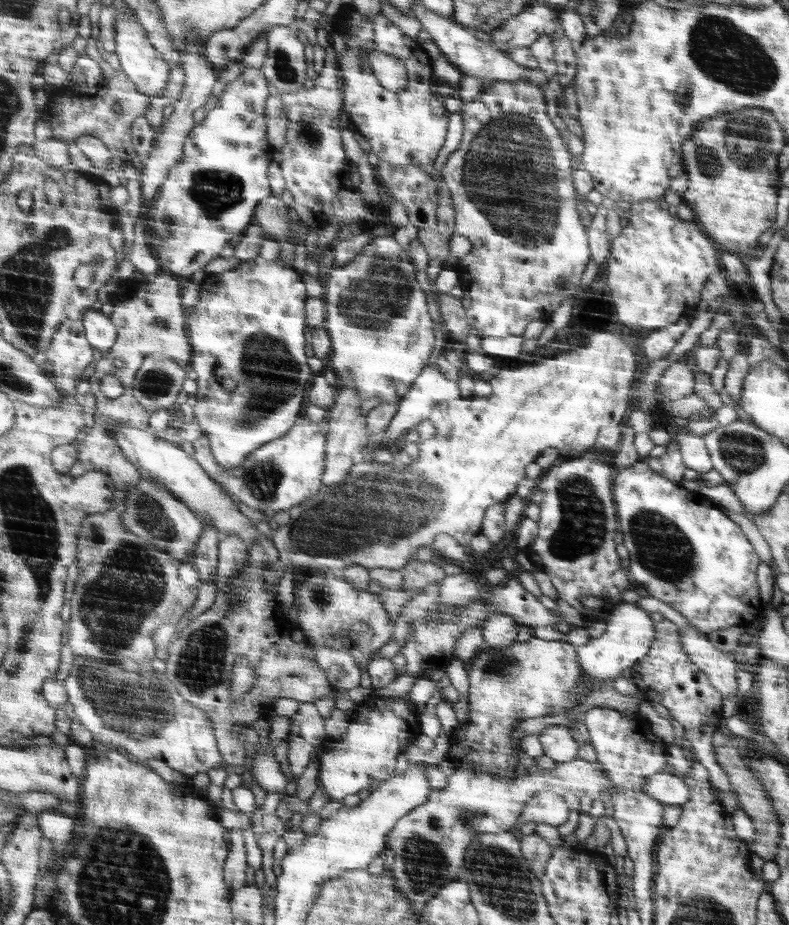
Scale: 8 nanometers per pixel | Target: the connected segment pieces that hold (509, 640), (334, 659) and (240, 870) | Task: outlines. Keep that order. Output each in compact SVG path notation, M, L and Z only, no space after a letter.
M492 612L485 620L482 636L484 647L508 647L517 640L519 624L504 613Z
M330 648L314 651L314 660L326 678L333 683L336 689L358 688L362 671L346 652L329 650Z
M241 829L230 830L232 846L230 857L224 864L224 880L232 890L238 890L245 885L247 858L246 844L244 844L243 832Z

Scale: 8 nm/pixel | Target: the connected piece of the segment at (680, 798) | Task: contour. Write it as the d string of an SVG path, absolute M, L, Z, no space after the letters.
M666 771L656 774L646 780L646 790L651 798L666 805L682 806L690 800L690 789L684 782L683 776Z

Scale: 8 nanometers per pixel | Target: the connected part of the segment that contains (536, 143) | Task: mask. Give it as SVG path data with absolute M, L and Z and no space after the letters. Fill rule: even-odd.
M505 81L488 83L483 86L482 91L476 96L474 104L462 104L460 115L464 124L460 146L451 153L446 163L440 170L446 186L449 188L453 206L457 210L457 231L458 235L465 236L472 244L472 250L464 255L458 264L459 285L466 291L467 297L472 300L470 307L466 309L466 319L471 328L478 330L480 336L505 337L521 336L528 322L532 320L549 321L552 312L568 298L580 296L580 276L586 270L586 264L590 262L590 252L588 252L588 242L586 242L586 230L580 224L580 214L576 210L576 198L574 198L574 188L572 188L572 170L570 170L570 158L568 150L564 146L564 140L560 138L560 132L554 128L552 120L546 114L544 106L544 96L542 96L538 85L525 81ZM564 278L564 288L558 288L558 279Z

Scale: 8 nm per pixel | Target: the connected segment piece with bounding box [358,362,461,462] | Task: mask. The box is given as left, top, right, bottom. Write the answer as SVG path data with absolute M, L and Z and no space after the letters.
M437 362L426 363L426 369L422 369L417 380L414 381L413 388L411 388L408 393L405 393L405 396L398 401L398 410L396 410L396 414L394 414L394 417L392 417L387 424L388 428L384 430L382 440L376 443L376 446L370 448L370 453L368 453L367 457L359 456L358 458L361 460L362 458L368 458L368 461L373 460L376 462L372 459L374 458L374 454L376 454L378 450L388 448L388 444L390 444L392 440L396 440L396 438L400 438L404 432L414 429L414 426L418 424L418 422L426 420L436 402L441 403L442 400L459 399L461 397L460 394L458 382L444 377Z

